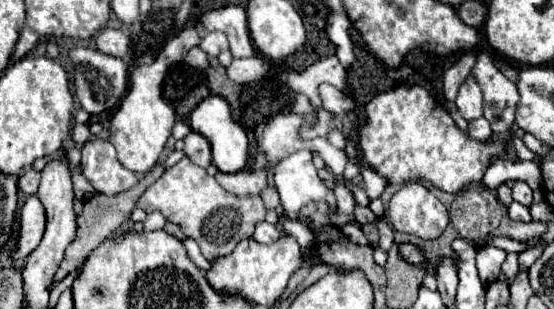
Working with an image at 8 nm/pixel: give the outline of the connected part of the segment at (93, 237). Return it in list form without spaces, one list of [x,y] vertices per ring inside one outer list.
[[[158,161],[158,165],[156,165],[154,169],[150,169],[150,171],[146,173],[146,177],[144,177],[138,185],[134,185],[132,189],[128,189],[128,191],[124,191],[124,193],[116,193],[116,195],[94,195],[94,197],[90,197],[88,201],[84,201],[84,209],[82,209],[82,213],[76,217],[76,223],[78,223],[76,239],[74,239],[72,245],[68,245],[68,249],[64,251],[64,261],[60,263],[60,267],[58,267],[56,275],[54,275],[52,285],[58,283],[58,281],[62,281],[62,279],[64,279],[66,275],[70,275],[72,271],[80,269],[80,265],[84,263],[84,259],[88,257],[88,253],[90,253],[92,249],[96,249],[104,239],[108,239],[124,221],[130,219],[130,213],[132,213],[132,209],[136,207],[138,197],[140,197],[140,195],[146,191],[146,187],[150,187],[164,171],[166,171],[166,169],[164,169],[162,161]]]

